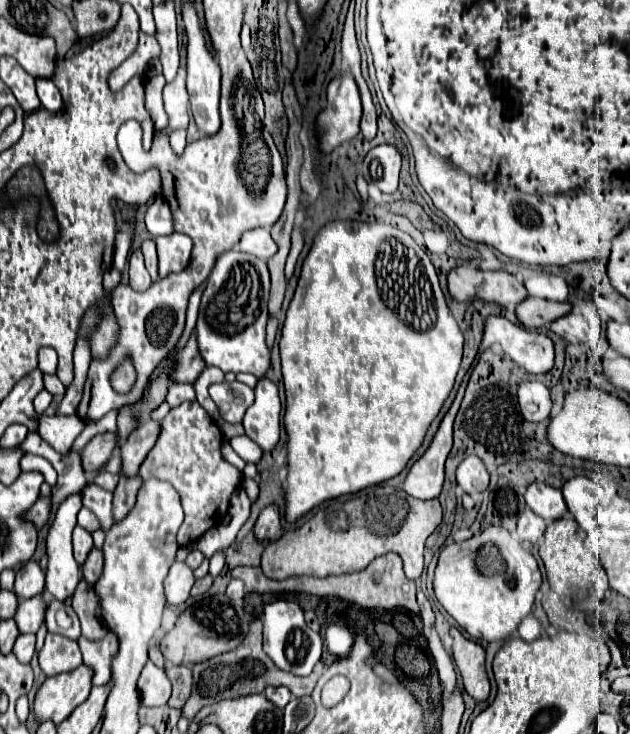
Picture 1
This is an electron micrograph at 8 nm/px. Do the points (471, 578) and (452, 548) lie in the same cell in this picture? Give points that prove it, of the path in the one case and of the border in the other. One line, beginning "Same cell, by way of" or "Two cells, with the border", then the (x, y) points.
Same cell, by way of (458, 563)

